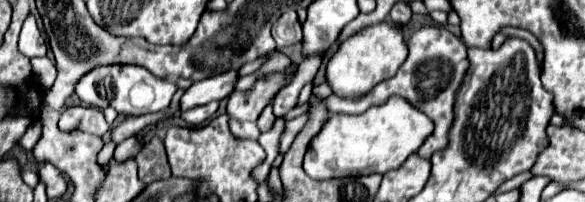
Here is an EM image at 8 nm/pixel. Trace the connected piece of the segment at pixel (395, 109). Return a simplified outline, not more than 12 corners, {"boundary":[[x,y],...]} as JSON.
{"boundary":[[392,95],[332,115],[304,157],[312,179],[398,169],[434,123]]}

